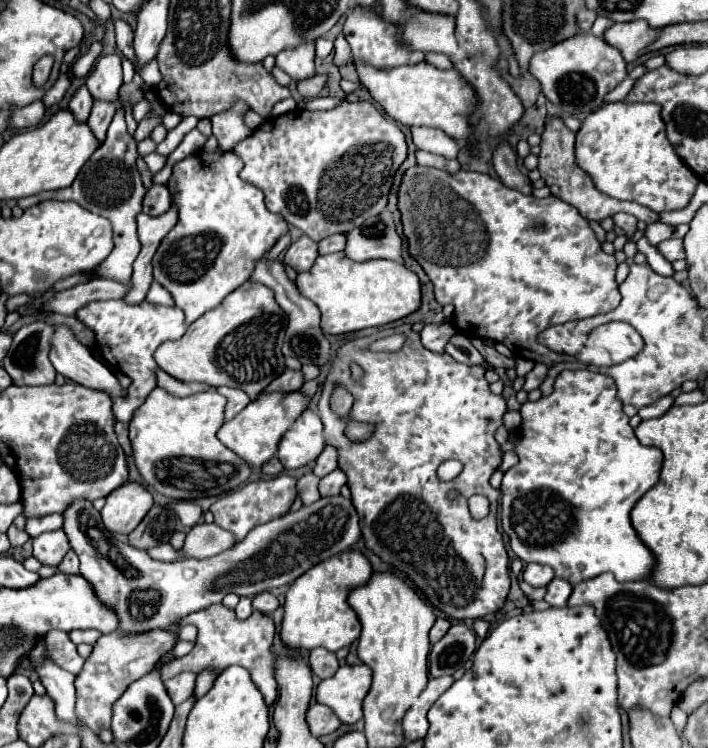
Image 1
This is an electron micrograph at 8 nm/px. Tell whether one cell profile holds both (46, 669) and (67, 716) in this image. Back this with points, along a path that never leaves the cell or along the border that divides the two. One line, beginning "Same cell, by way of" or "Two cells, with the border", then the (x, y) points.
Same cell, by way of (61, 682), (66, 701)

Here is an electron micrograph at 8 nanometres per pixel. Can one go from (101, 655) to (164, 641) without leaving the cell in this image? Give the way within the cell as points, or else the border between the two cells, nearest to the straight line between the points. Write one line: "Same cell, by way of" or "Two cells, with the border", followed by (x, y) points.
Same cell, by way of (132, 652)

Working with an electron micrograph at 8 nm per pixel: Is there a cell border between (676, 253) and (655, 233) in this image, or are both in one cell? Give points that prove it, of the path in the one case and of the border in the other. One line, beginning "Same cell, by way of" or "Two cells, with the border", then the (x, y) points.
Two cells, with the border (656, 247), (658, 244), (660, 244), (660, 242), (663, 242), (664, 240), (669, 240), (672, 238), (683, 239)

